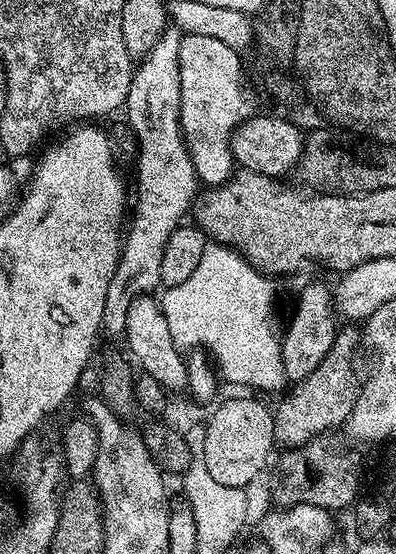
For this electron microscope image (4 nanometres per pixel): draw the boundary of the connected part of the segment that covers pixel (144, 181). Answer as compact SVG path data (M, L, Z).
M177 28L166 29L160 36L160 40L156 42L156 48L152 48L152 52L146 54L137 63L132 76L132 84L128 88L124 115L126 114L127 120L130 121L130 126L134 129L134 136L139 142L138 199L135 202L133 199L132 217L129 219L128 229L124 234L116 272L113 273L112 281L108 286L108 294L105 297L102 329L107 335L110 333L121 337L126 331L127 314L133 301L141 295L155 293L154 290L161 287L160 275L164 244L168 244L168 236L172 236L174 229L183 225L185 218L182 217L189 212L190 205L192 205L192 210L200 194L198 173L186 147L186 138L182 134L180 122L180 42L182 35L182 31Z

